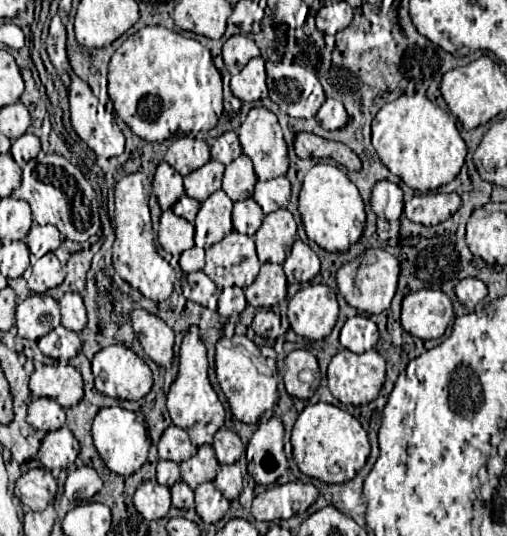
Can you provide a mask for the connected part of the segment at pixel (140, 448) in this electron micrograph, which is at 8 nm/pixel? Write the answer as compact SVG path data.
M121 407L101 409L93 421L93 441L95 441L95 447L101 455L101 459L109 467L109 471L113 471L117 475L129 477L147 463L147 453L149 453L151 441L147 435L145 421L139 413L133 413L133 411L127 411Z

